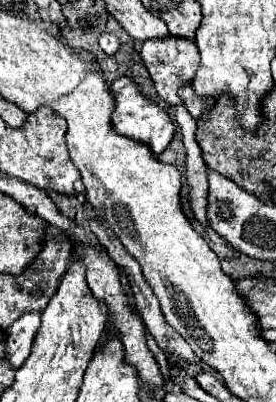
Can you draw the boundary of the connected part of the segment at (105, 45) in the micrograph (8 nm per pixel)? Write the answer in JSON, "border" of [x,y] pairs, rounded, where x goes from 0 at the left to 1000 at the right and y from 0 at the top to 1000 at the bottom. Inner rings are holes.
{"border":[[[380,80],[380,85],[366,85],[366,95],[359,95],[359,114],[366,114],[366,124],[373,124],[380,134],[417,134],[417,129],[431,124],[438,104],[431,104],[431,95],[424,95],[417,85]]]}

